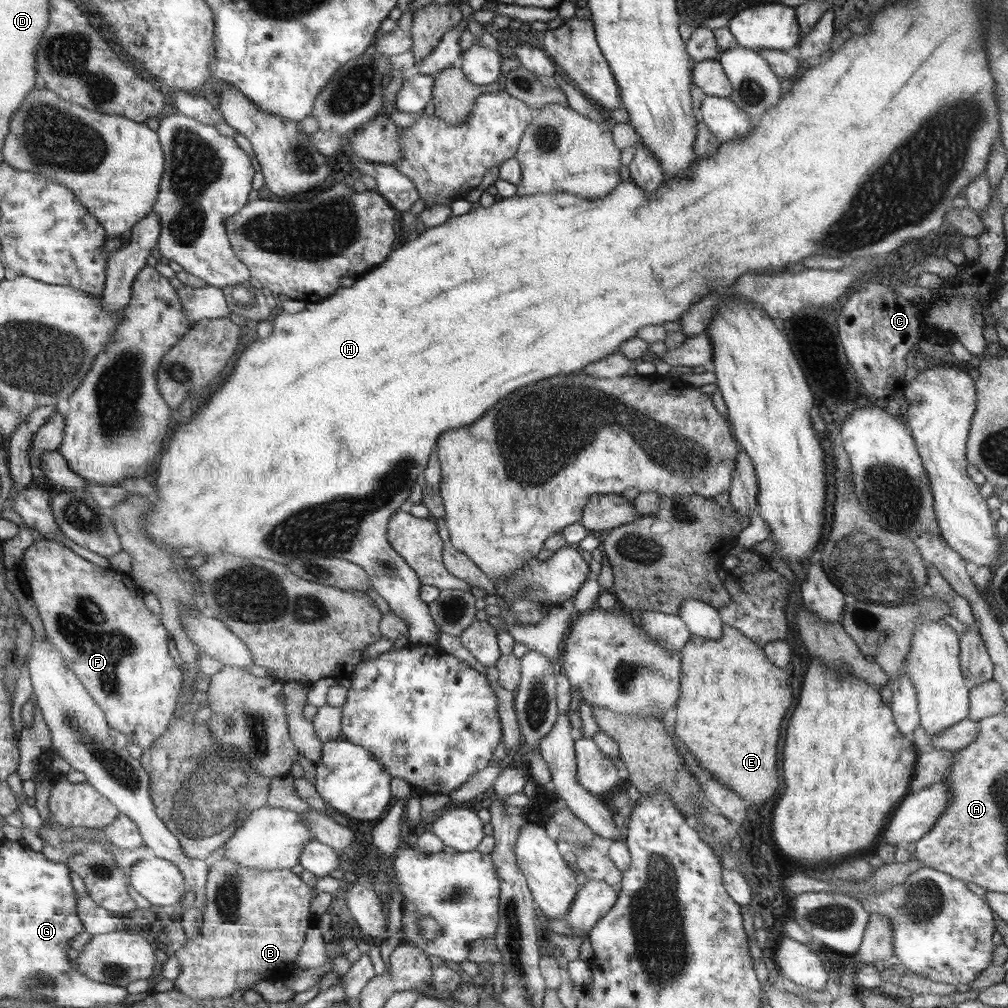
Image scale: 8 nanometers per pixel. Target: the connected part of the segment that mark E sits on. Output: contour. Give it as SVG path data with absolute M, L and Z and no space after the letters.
M728 625L724 626L724 632L718 640L710 640L692 635L690 640L681 648L679 654L681 654L682 687L680 697L678 697L674 708L676 710L674 735L681 740L682 746L686 747L690 754L721 783L736 791L740 796L747 798L750 804L766 802L776 792L776 788L780 786L780 770L778 770L778 762L776 762L778 738L780 738L782 720L784 720L786 712L792 706L792 688L788 684L788 672L778 668L778 665L765 654L765 649L759 643L755 643L753 639L746 638L746 635L742 634L740 630Z

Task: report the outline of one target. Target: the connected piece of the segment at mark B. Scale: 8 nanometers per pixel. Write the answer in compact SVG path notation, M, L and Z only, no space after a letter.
M215 854L209 861L209 873L205 886L203 925L197 937L187 937L182 948L177 948L180 973L173 980L176 990L188 998L216 999L230 996L236 990L250 990L261 980L285 980L296 970L300 948L306 940L306 930L312 926L310 900L312 888L300 880L291 869L258 870L244 868L237 862Z

